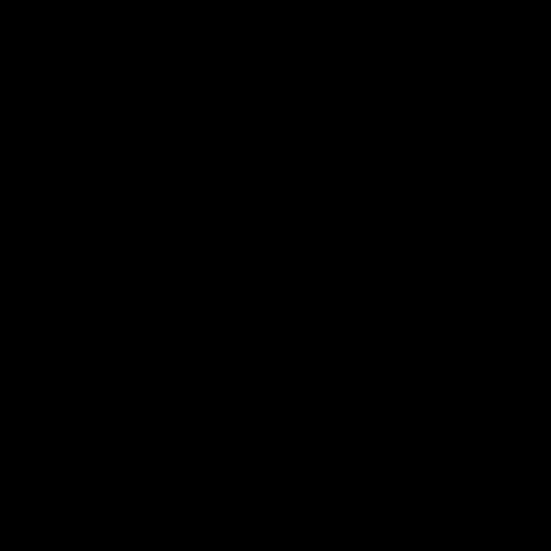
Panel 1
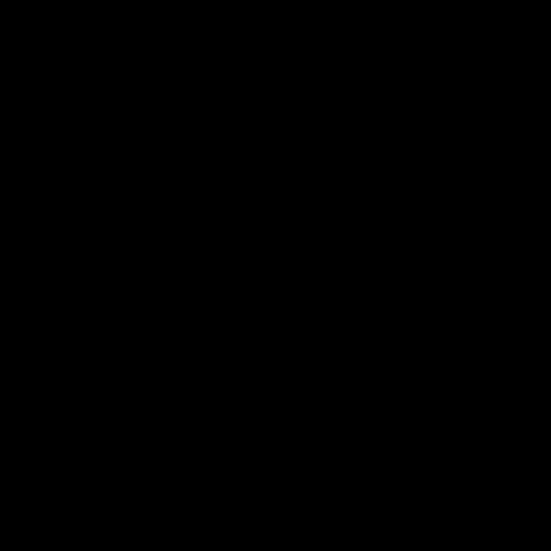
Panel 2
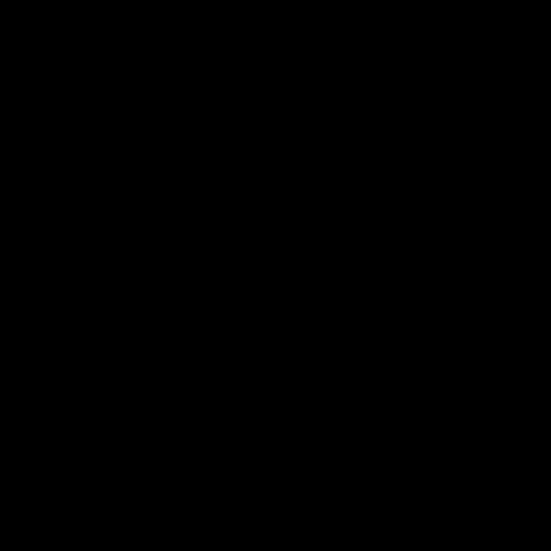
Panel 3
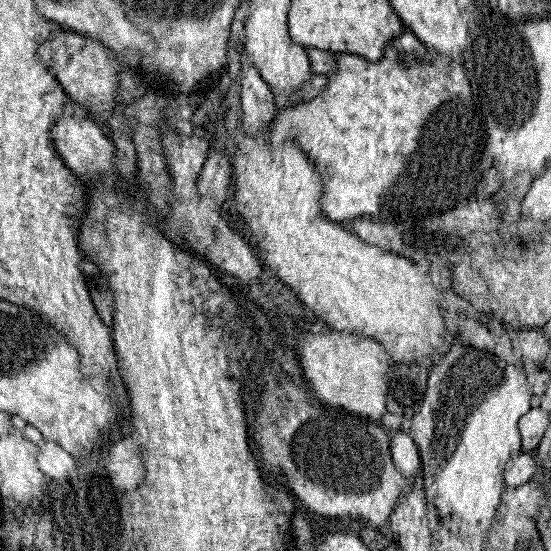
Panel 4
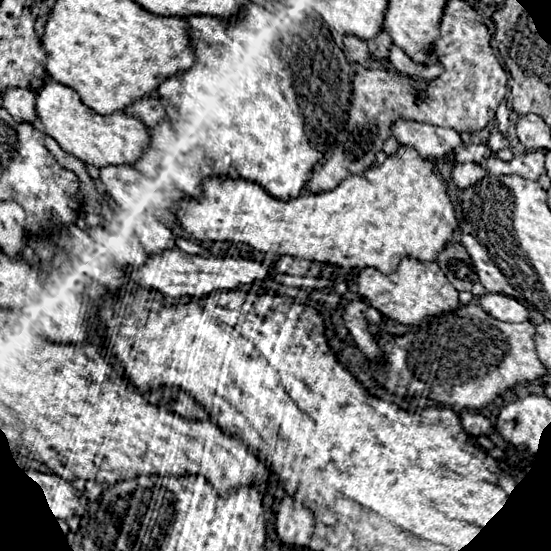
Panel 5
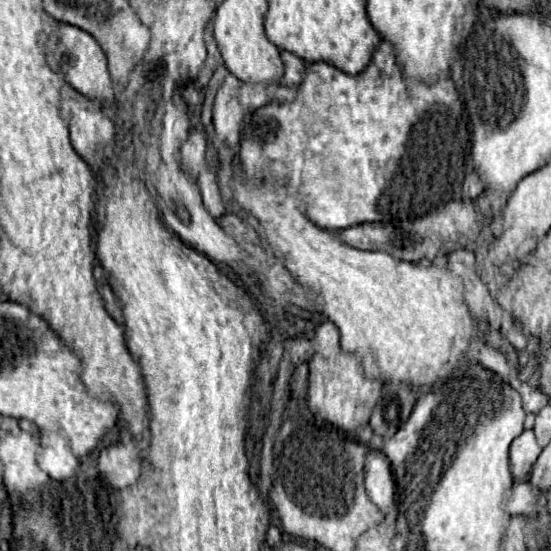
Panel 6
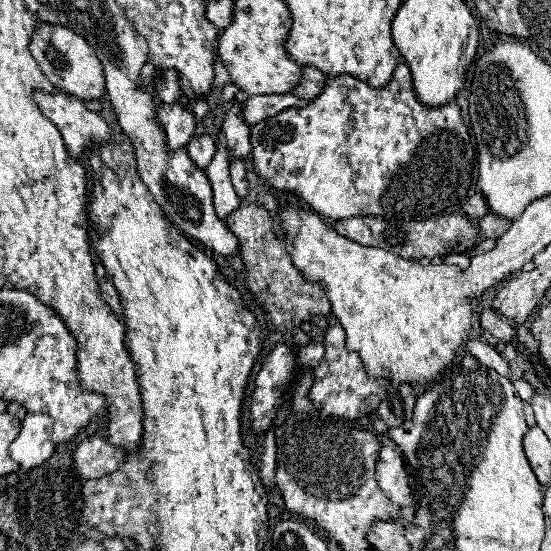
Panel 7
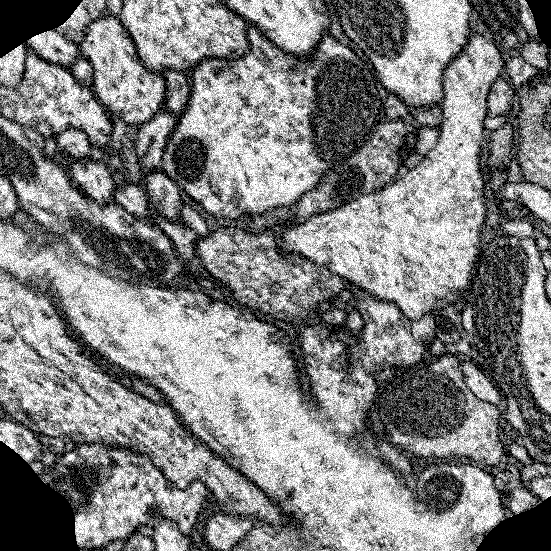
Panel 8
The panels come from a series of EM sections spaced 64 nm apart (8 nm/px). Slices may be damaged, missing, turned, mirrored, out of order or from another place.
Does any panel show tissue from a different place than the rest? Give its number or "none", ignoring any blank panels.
none

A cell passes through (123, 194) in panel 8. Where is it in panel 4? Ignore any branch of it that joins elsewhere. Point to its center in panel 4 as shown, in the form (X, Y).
(214, 179)

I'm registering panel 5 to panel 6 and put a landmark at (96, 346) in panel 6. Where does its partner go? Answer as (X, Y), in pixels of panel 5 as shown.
(204, 458)

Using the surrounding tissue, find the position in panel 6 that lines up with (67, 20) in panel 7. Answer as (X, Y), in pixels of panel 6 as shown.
(73, 16)

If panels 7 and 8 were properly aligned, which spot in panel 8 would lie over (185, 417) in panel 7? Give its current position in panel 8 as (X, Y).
(280, 446)

